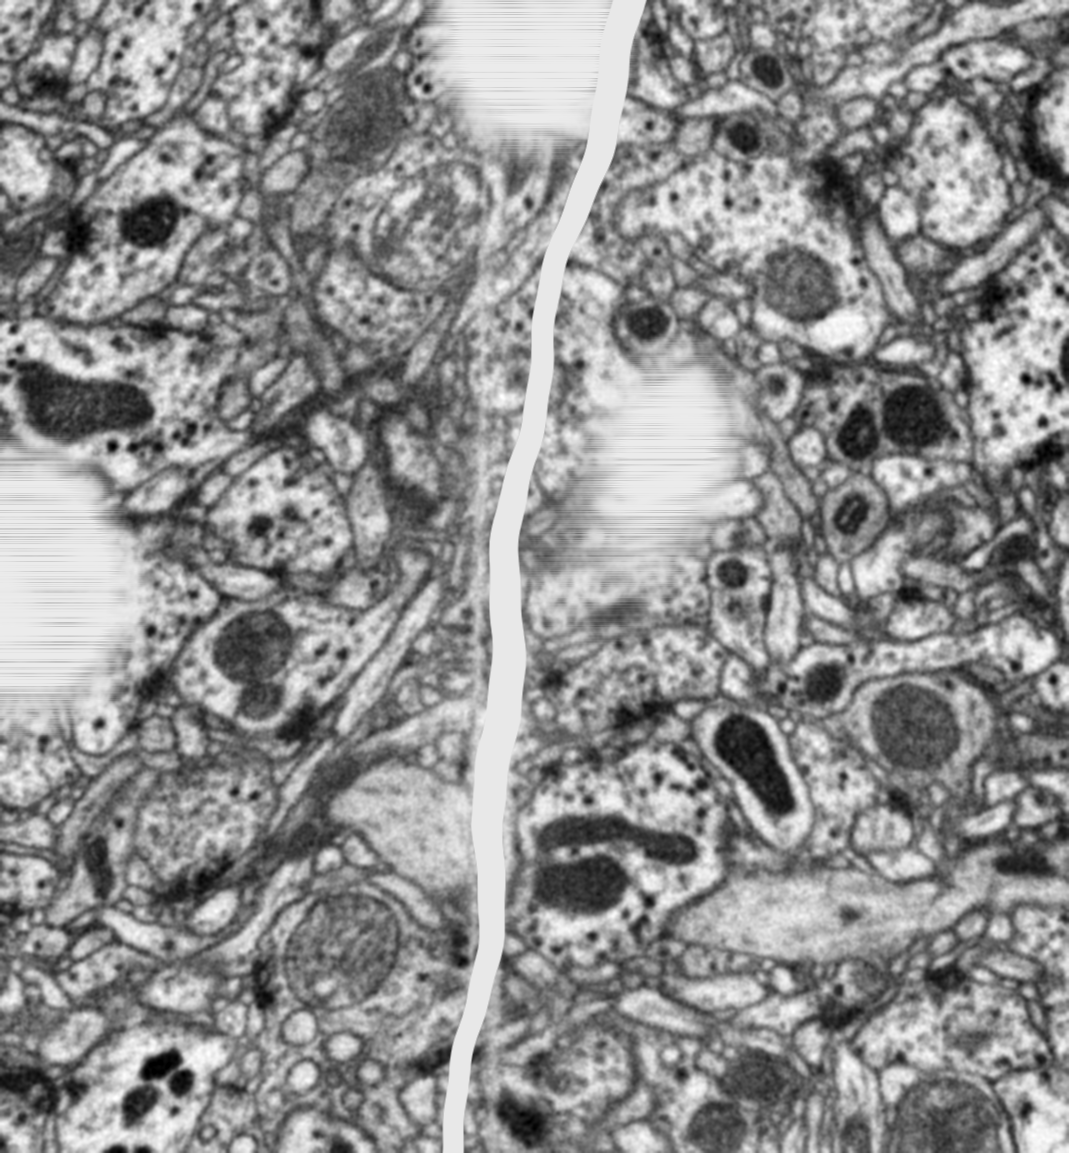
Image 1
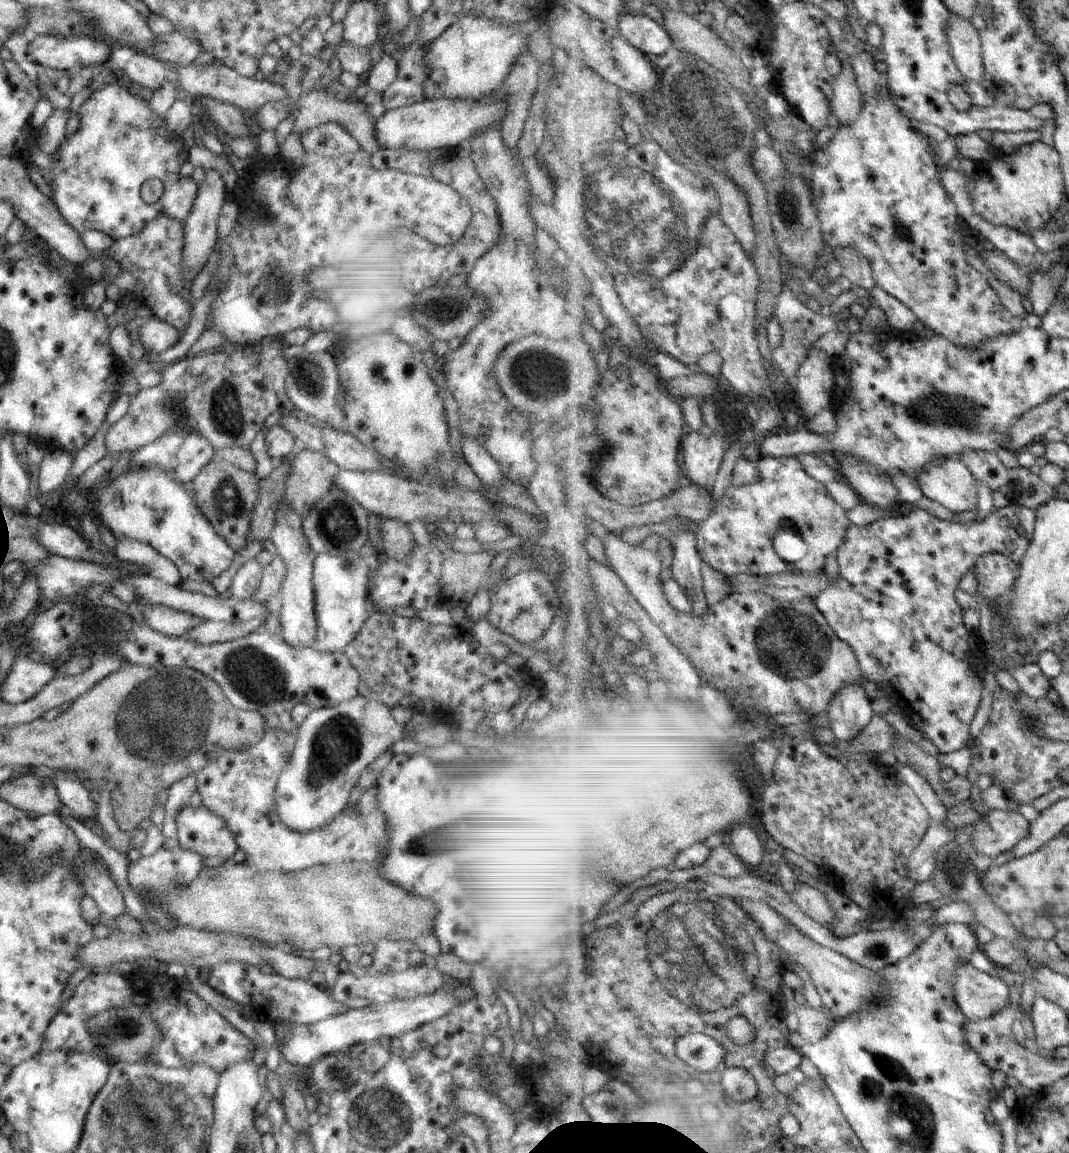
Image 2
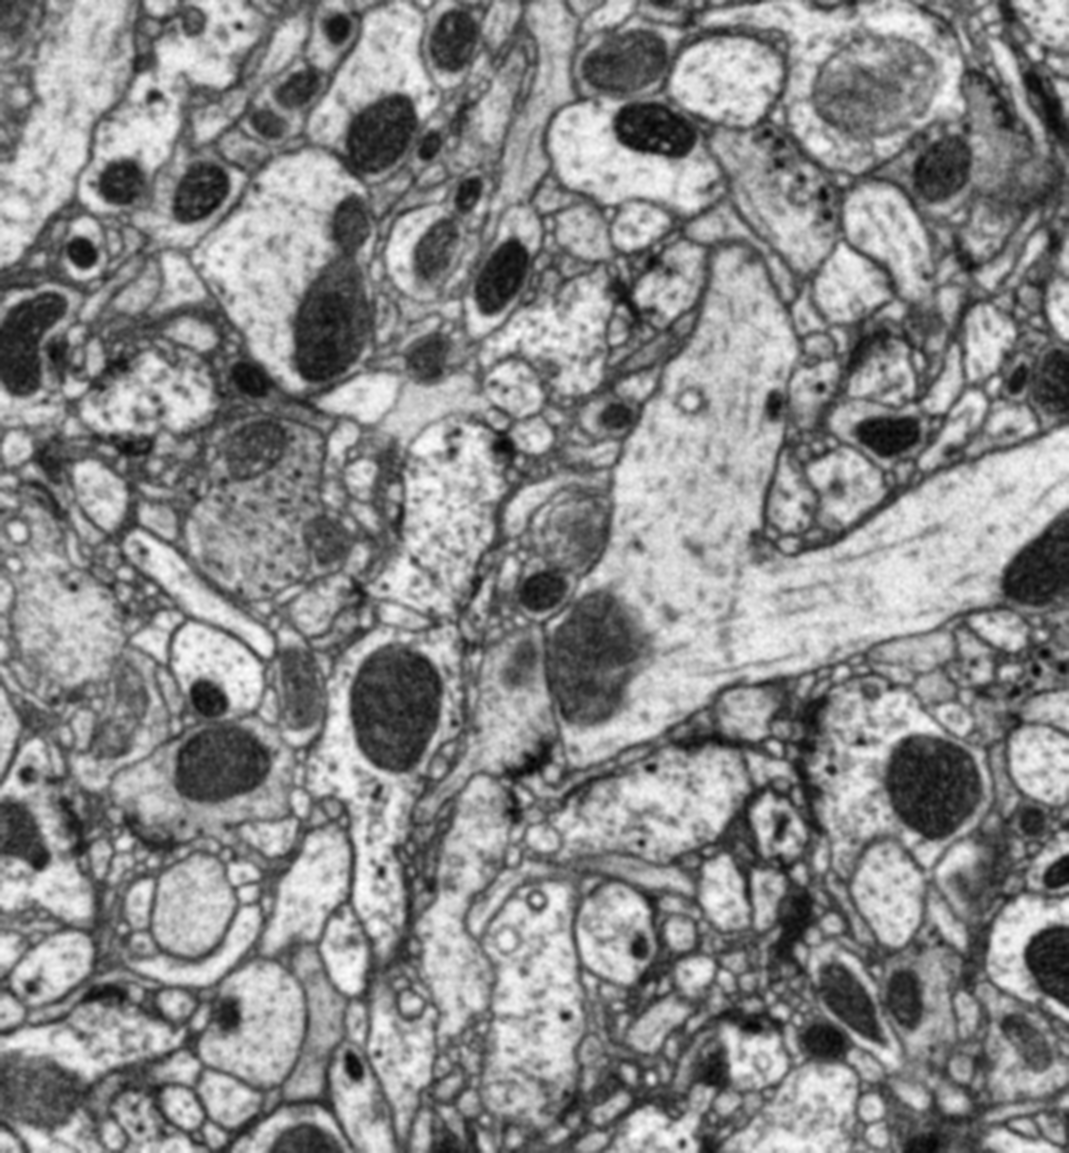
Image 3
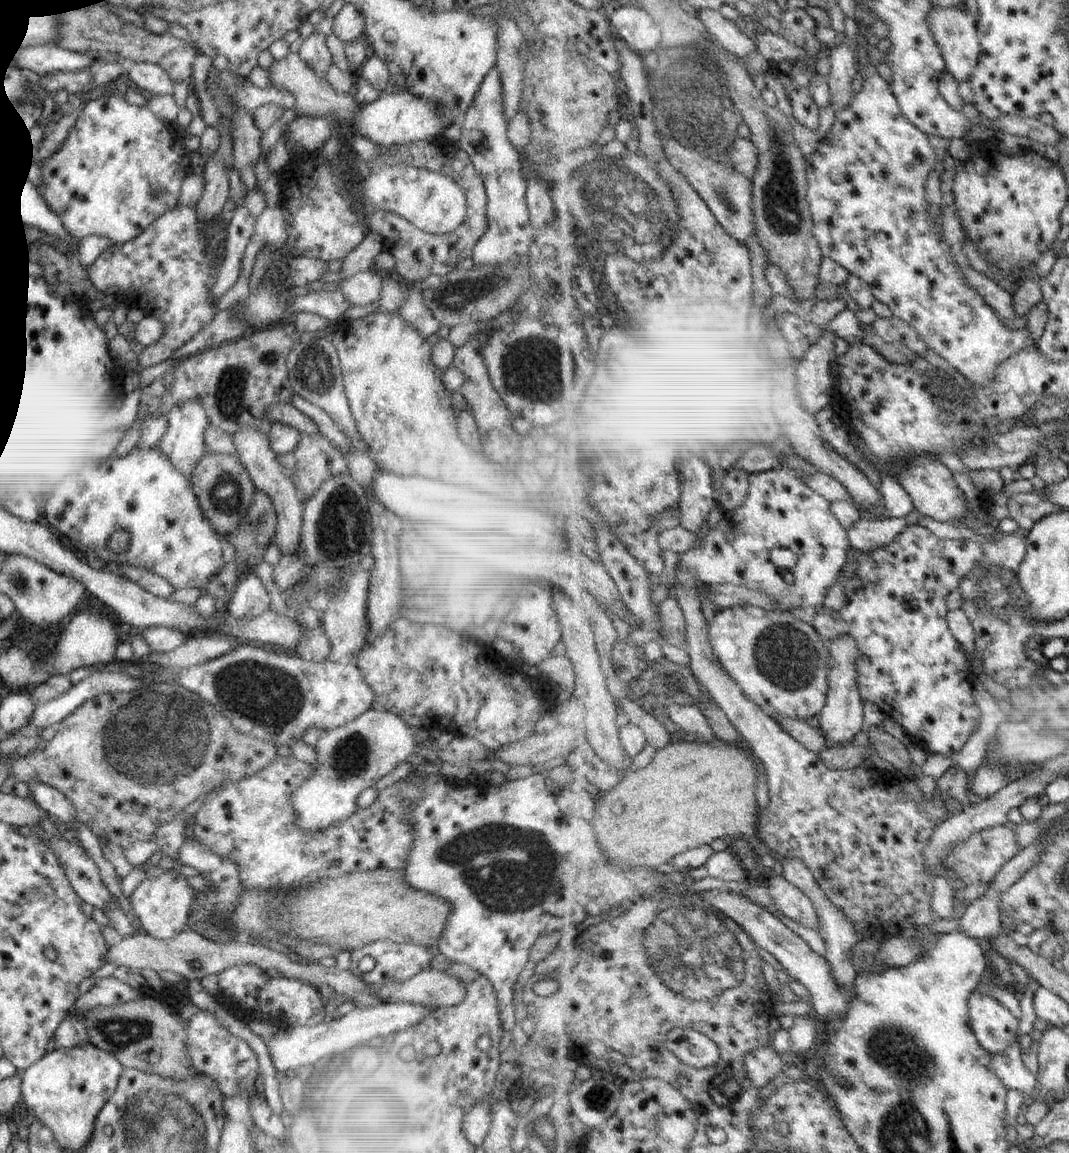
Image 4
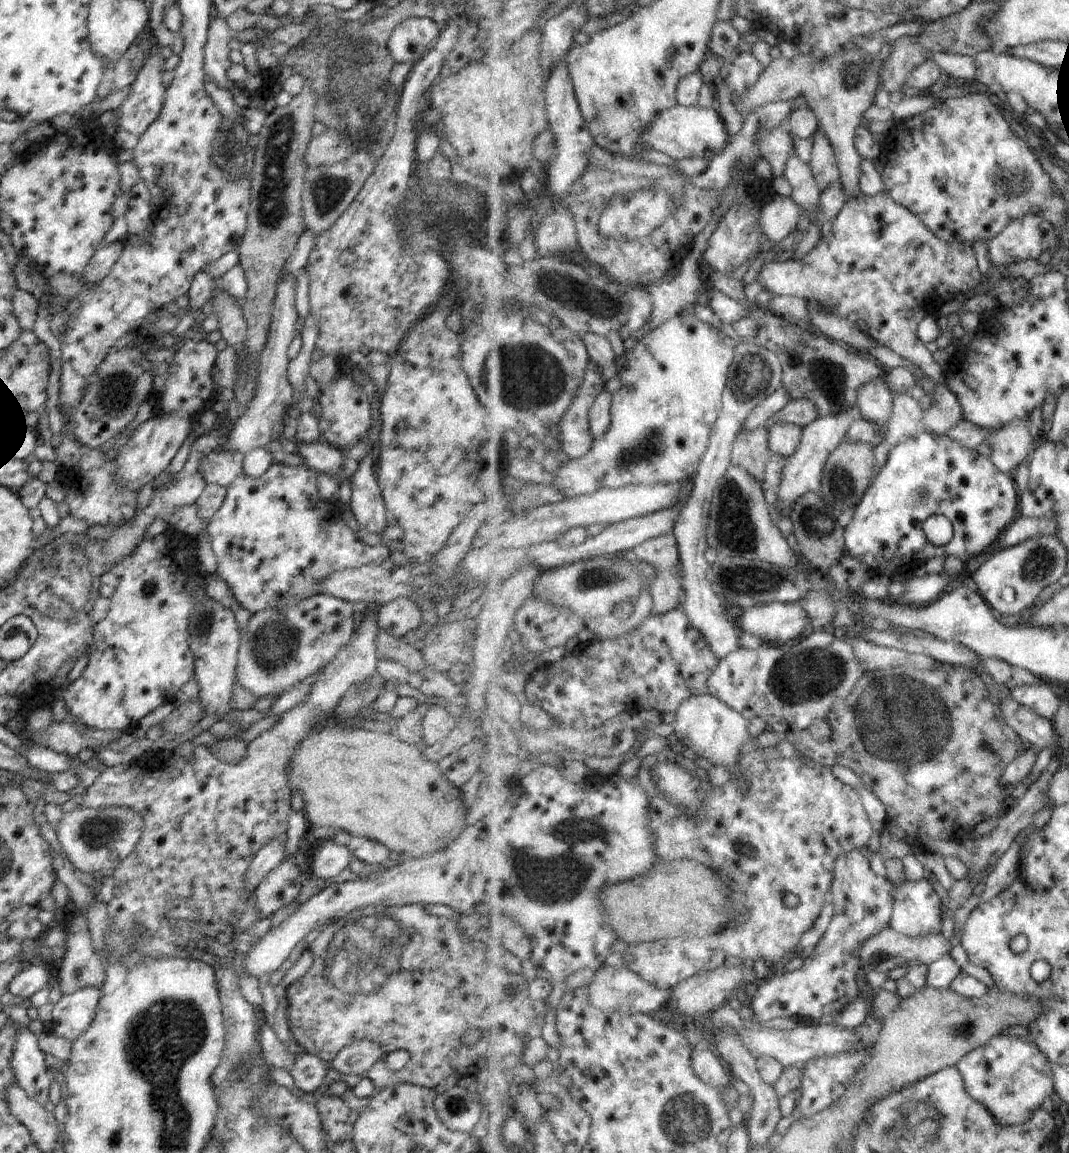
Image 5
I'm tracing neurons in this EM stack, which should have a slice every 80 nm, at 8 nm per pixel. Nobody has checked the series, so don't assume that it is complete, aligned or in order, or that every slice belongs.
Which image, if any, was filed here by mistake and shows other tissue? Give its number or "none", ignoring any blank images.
3

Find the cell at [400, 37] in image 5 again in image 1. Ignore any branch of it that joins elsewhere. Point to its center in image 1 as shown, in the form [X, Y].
[425, 37]

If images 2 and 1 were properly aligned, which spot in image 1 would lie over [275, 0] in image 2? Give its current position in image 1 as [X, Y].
[794, 4]

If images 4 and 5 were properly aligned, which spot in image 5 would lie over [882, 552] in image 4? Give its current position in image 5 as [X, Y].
[178, 536]

